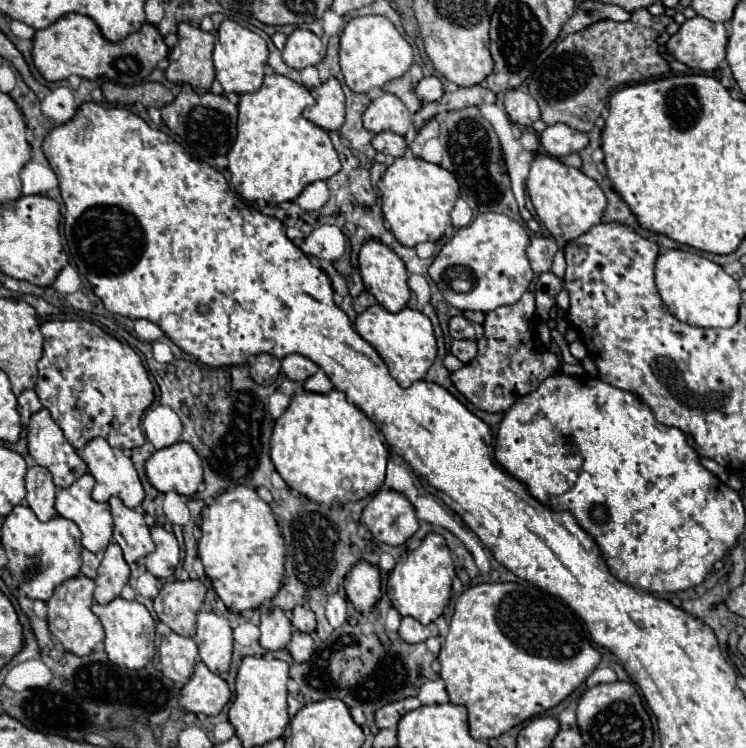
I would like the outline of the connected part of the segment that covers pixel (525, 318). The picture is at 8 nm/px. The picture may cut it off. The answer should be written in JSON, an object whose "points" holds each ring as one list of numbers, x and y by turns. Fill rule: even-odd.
{"points":[[527,290,517,304,499,306,485,314,483,336,477,340,477,356,467,362,463,368,451,372,453,386,479,410,485,412,505,412,515,402,515,396,523,392,533,392,547,376,559,372,559,358,549,350,539,350,532,339,531,326,538,323,535,312,535,294],[495,388,501,388,503,394,497,396]]}

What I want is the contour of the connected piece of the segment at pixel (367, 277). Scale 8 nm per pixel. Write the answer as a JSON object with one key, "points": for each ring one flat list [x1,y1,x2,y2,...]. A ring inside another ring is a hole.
{"points":[[367,240,359,252,359,274,365,290,389,310,405,308,411,290,407,286,407,268,391,248,377,240]]}

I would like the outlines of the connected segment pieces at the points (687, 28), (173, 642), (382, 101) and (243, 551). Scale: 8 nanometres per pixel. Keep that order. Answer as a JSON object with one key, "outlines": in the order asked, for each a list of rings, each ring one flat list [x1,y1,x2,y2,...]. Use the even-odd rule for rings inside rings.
{"outlines":[[[695,16,685,20,679,32,669,38,667,50,689,68,713,72,725,58,727,40,729,32,725,24]],[[169,634,161,640,159,658,163,674,173,682,185,684,191,678,191,672,197,664,197,646,193,638]],[[383,94,363,112,363,126,373,134,391,130,399,136,405,136,405,132,411,128,409,110,395,94]],[[237,486,217,496,211,506,205,506,201,512,201,534,203,536,199,540,199,558,205,566,205,574,211,578,217,596,223,600,223,604,231,612,259,608,265,600,271,600,277,594,281,586,285,546,283,546,283,538,279,534,275,516,271,512,271,506,263,502,253,488]]]}

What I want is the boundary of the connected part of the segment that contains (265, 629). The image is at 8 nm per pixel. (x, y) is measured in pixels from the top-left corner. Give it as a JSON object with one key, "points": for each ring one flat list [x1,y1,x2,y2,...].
{"points":[[269,608,261,614,261,638,259,644,265,650,281,650,289,644,293,626,281,608]]}

